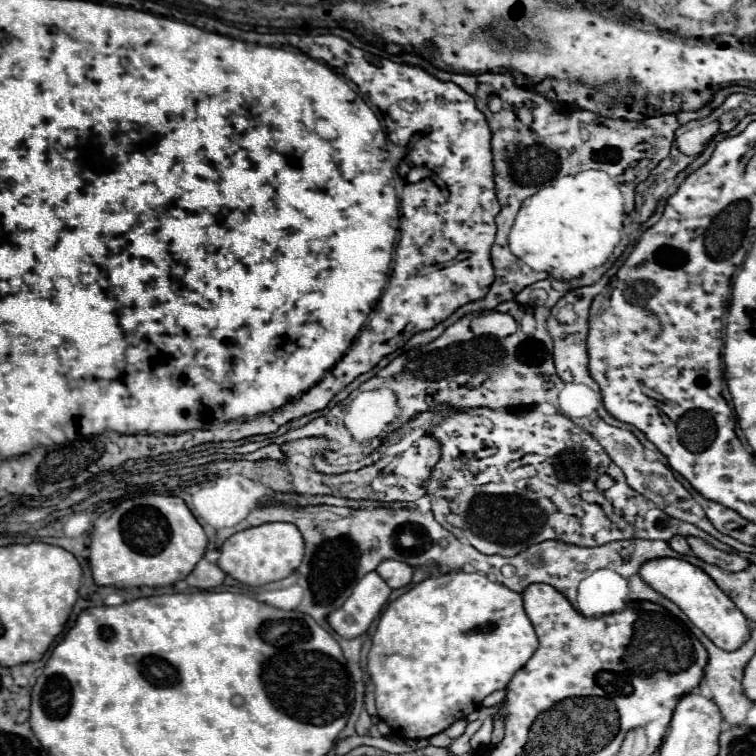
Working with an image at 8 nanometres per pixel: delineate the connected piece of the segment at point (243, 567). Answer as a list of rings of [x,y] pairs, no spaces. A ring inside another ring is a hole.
[[[287,521],[265,523],[265,525],[257,525],[231,535],[221,545],[221,557],[217,565],[227,575],[231,575],[233,579],[245,585],[265,585],[265,583],[289,577],[301,565],[303,549],[305,549],[305,543],[303,543],[301,531],[293,523],[287,523]]]

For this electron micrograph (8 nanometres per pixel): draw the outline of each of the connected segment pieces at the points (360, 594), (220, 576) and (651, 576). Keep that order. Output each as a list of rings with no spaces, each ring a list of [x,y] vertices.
[[[367,573],[353,589],[351,597],[329,615],[329,625],[347,639],[353,639],[369,629],[391,595],[389,585],[375,573]]]
[[[201,559],[197,567],[191,571],[191,575],[187,577],[187,583],[197,589],[213,589],[213,587],[219,587],[223,579],[225,579],[225,573],[215,563]]]
[[[659,557],[653,561],[645,561],[641,565],[639,575],[647,585],[651,585],[657,593],[671,599],[681,611],[691,619],[695,627],[699,627],[717,647],[725,651],[735,651],[749,639],[751,625],[745,615],[733,605],[733,601],[717,587],[717,583],[697,565],[679,559],[679,557]]]

